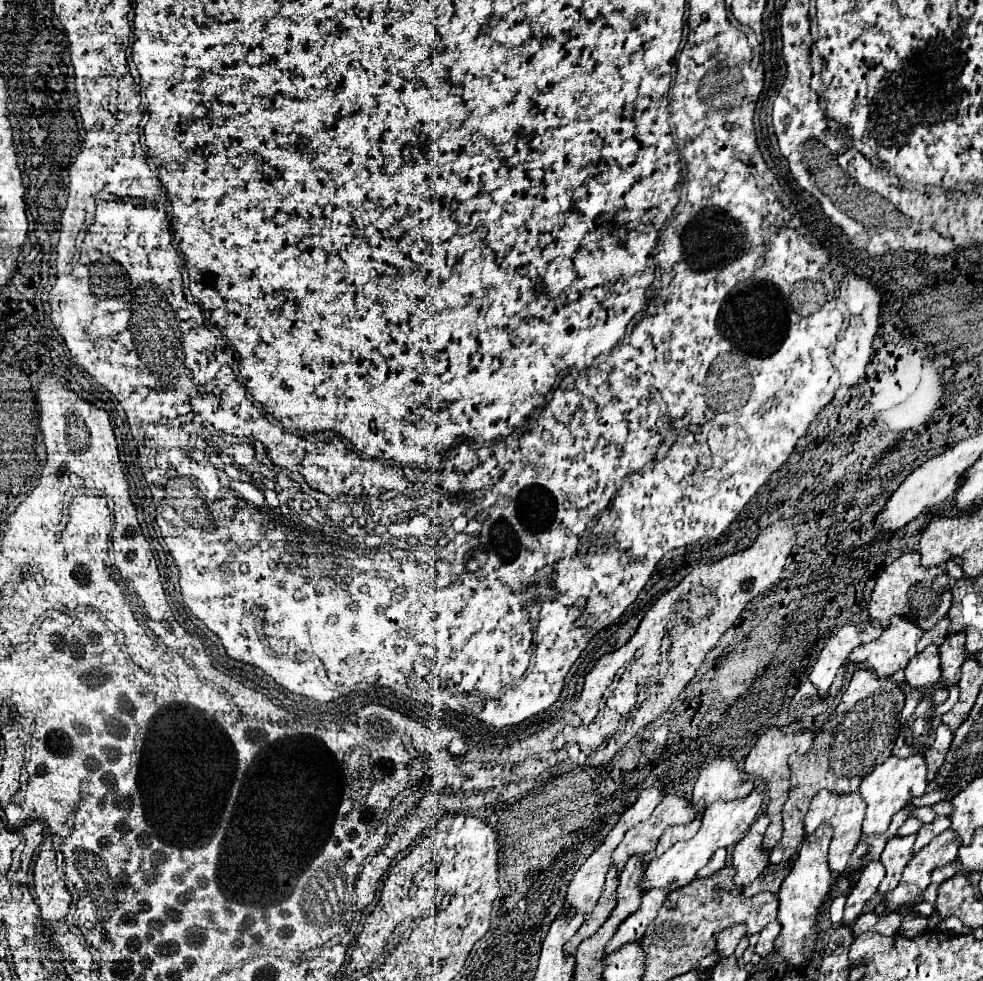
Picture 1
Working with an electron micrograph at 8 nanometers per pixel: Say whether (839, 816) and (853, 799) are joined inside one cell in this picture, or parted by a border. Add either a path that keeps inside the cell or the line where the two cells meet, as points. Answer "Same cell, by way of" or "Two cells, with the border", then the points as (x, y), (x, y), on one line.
Same cell, by way of (845, 807)

